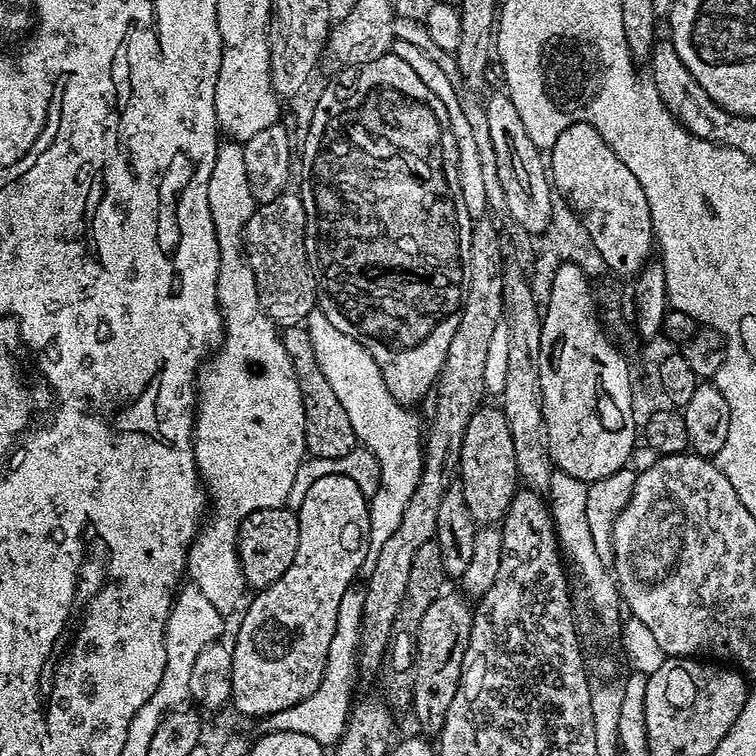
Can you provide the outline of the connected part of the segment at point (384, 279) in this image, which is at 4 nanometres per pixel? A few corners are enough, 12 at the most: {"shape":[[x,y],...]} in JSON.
{"shape":[[391,54],[298,156],[318,306],[399,404],[440,378],[474,217]]}

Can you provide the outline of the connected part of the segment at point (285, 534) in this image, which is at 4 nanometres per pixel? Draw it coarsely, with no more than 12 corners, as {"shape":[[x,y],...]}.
{"shape":[[260,508],[240,523],[236,553],[249,589],[294,562],[300,517]]}

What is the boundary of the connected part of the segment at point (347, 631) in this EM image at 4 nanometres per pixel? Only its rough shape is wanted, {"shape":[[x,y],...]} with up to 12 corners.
{"shape":[[364,591],[342,594],[326,670],[271,731],[335,746],[354,703]]}

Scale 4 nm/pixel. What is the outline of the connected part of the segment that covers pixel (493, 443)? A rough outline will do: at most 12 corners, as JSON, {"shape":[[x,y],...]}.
{"shape":[[480,407],[462,438],[470,518],[499,525],[518,491],[503,407]]}

